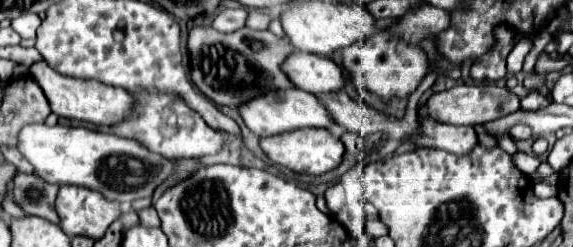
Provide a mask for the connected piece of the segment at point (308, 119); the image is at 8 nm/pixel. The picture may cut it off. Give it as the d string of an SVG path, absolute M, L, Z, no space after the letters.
M293 88L289 92L269 92L265 96L259 96L243 104L239 112L247 128L261 138L283 134L283 132L293 132L293 130L303 130L303 128L327 128L331 132L341 132L341 128L335 126L335 120L331 118L327 108L323 108L321 100L315 94L303 92L299 88Z

